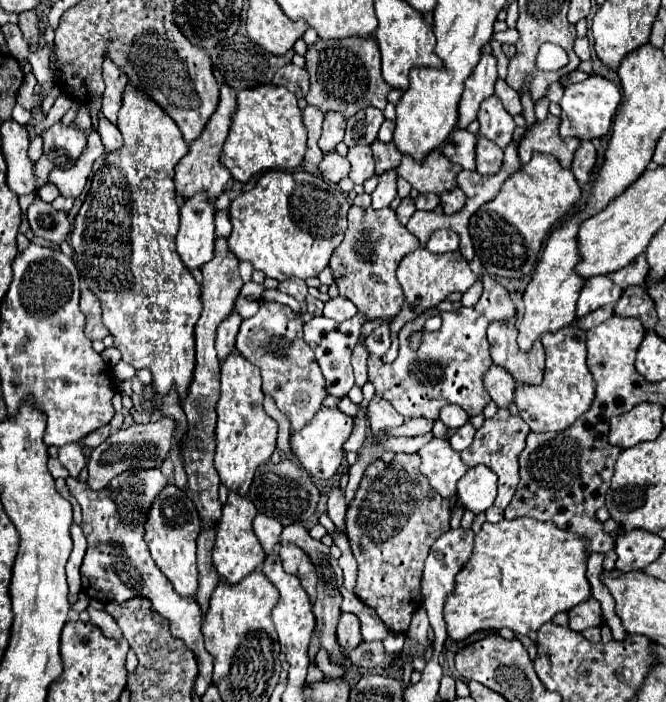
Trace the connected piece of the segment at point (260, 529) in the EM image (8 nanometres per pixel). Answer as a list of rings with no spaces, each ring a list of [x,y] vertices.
[[[257,515],[253,521],[253,531],[257,535],[257,539],[261,541],[265,553],[277,553],[279,547],[279,537],[281,537],[281,529],[283,525],[267,515]]]

